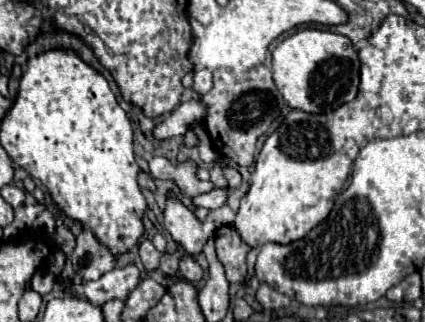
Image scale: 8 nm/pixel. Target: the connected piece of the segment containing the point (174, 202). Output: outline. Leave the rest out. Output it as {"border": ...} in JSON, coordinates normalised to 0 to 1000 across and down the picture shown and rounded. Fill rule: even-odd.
{"border":[[[405,590],[391,609],[386,708],[414,752],[428,758],[428,770],[442,789],[466,789],[480,752],[504,733],[504,714],[518,696],[546,696],[546,689],[551,689],[551,652],[541,640],[499,652],[499,671],[480,696],[471,696],[456,658],[442,652]]]}

